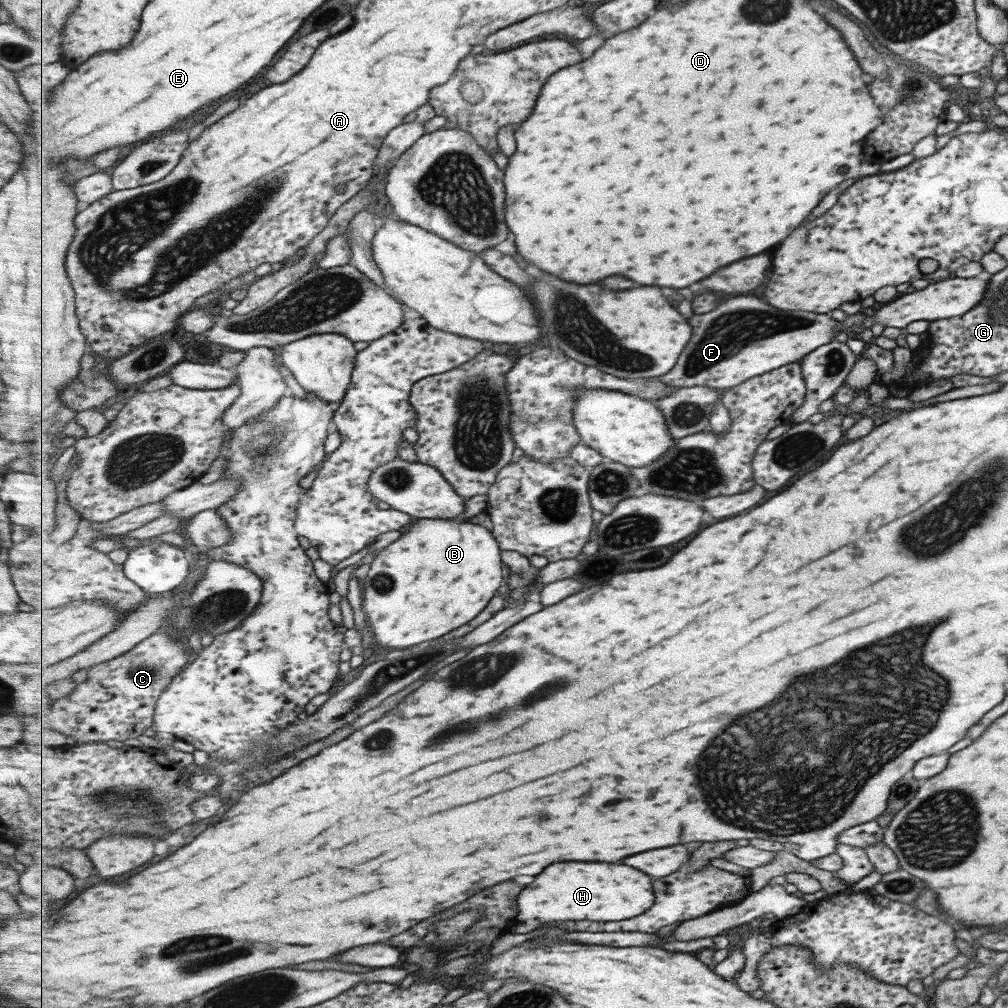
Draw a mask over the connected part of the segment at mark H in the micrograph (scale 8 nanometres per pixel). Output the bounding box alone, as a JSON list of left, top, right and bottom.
[515,862,653,934]

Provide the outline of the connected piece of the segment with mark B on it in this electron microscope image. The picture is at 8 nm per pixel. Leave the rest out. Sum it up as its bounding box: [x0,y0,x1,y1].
[362,518,504,651]

